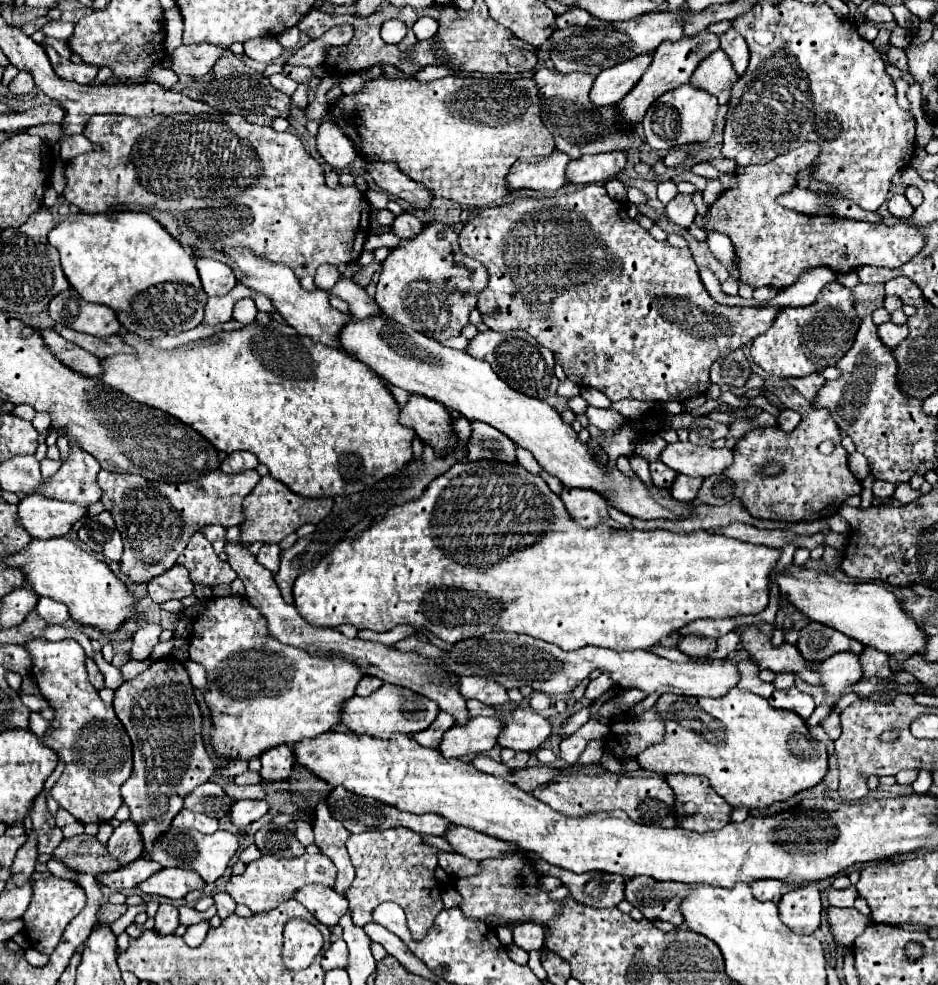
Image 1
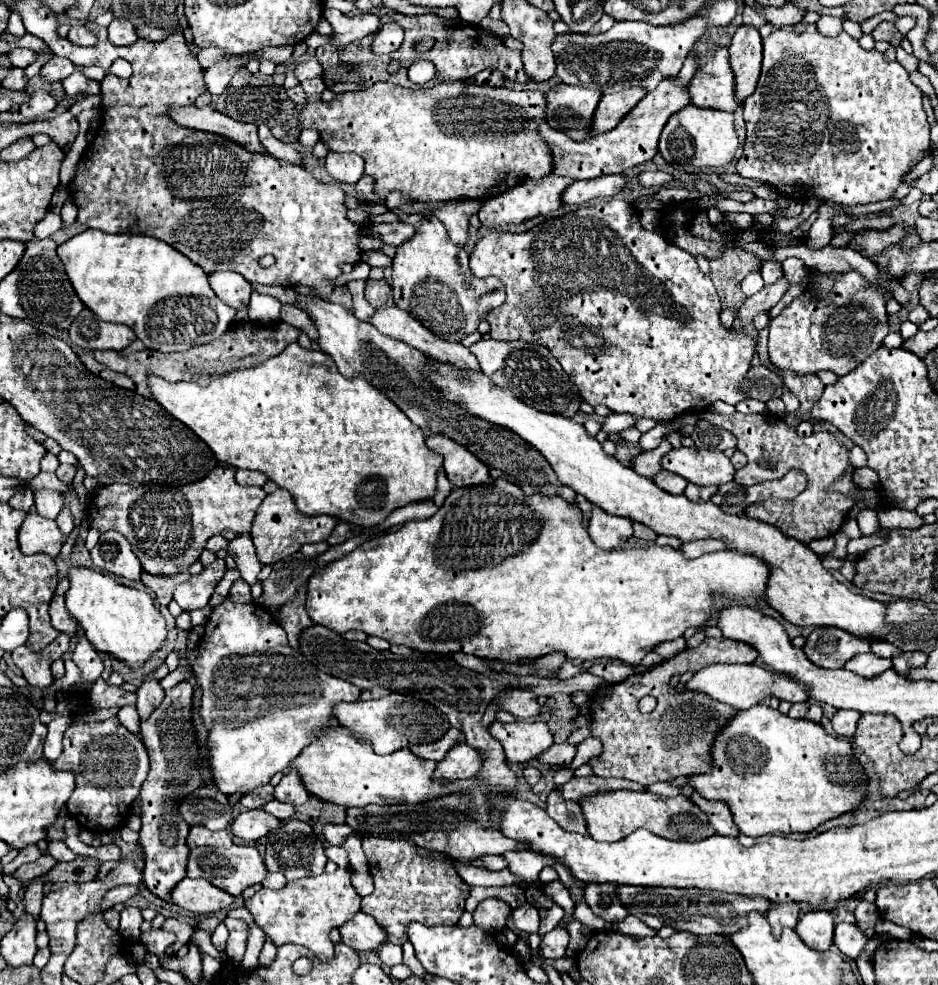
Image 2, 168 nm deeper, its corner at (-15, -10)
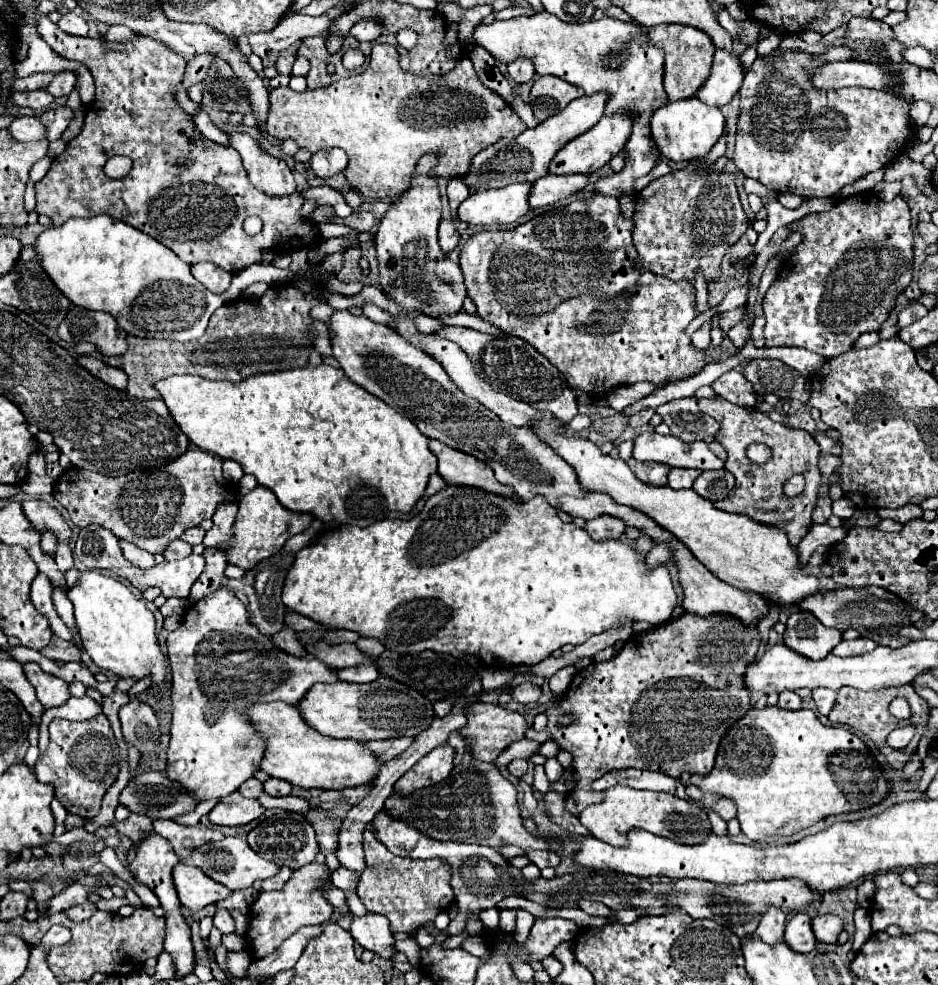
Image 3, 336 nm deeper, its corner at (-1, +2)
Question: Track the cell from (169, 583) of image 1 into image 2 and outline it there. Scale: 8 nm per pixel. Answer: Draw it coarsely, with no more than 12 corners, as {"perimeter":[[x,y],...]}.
{"perimeter":[[189,572],[163,578],[141,574],[143,584],[155,592],[161,606],[173,600],[179,584]]}

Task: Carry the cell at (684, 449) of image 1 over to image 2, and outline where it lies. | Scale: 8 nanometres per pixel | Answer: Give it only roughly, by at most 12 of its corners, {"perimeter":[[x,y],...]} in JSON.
{"perimeter":[[671,450],[663,468],[697,486],[731,482],[735,468],[717,450]]}

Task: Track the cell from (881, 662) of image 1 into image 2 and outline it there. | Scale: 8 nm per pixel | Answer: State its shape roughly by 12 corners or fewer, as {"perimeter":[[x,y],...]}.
{"perimeter":[[871,642],[871,652],[893,658],[901,650],[889,642]]}

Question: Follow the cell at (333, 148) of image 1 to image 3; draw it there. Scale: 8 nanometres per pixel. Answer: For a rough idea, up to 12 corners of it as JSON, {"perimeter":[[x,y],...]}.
{"perimeter":[[329,148],[311,156],[311,170],[331,178],[347,168],[347,154]]}

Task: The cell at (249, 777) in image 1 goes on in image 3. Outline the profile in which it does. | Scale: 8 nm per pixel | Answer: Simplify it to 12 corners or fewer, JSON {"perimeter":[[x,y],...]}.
{"perimeter":[[257,778],[241,784],[239,792],[245,798],[259,798],[263,784]]}

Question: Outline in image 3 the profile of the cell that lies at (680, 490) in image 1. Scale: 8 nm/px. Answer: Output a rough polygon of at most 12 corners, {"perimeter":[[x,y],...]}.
{"perimeter":[[669,470],[669,486],[673,490],[691,488],[699,470]]}

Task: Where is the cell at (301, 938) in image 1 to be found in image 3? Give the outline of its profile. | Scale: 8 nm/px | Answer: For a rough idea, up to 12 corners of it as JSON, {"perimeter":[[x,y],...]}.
{"perimeter":[[329,868],[295,870],[259,892],[245,934],[255,960],[299,928],[325,922]]}

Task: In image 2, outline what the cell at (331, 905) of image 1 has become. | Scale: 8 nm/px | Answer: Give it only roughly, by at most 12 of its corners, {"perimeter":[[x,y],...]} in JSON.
{"perimeter":[[357,912],[341,928],[341,940],[357,952],[375,950],[385,932],[375,918]]}

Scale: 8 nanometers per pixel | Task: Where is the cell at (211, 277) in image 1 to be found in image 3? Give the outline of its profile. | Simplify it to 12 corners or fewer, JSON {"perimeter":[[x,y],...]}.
{"perimeter":[[213,262],[193,264],[191,274],[213,294],[223,294],[231,274]]}

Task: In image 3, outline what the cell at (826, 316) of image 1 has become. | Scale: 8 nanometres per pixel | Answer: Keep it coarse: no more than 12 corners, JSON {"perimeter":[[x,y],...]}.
{"perimeter":[[873,190],[789,224],[765,346],[831,360],[913,280],[911,212]]}

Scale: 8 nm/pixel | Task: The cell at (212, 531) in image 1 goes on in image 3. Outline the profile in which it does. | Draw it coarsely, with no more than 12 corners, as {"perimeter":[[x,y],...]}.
{"perimeter":[[199,528],[185,530],[179,538],[191,546],[201,544],[205,530]]}

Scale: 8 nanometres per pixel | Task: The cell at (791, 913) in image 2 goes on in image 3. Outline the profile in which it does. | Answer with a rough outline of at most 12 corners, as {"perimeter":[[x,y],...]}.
{"perimeter":[[769,908],[757,936],[769,946],[783,940],[787,914]]}

